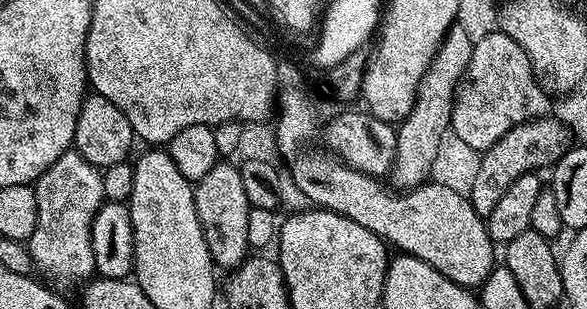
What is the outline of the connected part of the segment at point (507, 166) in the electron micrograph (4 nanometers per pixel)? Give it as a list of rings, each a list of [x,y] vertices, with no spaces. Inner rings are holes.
[[[556,116],[534,118],[532,122],[524,122],[511,128],[507,136],[500,138],[490,150],[481,154],[475,182],[467,193],[469,203],[473,205],[480,218],[488,219],[499,196],[503,196],[503,192],[507,192],[507,188],[511,188],[511,184],[515,184],[519,176],[544,171],[544,166],[556,166],[557,161],[570,149],[571,130]]]

